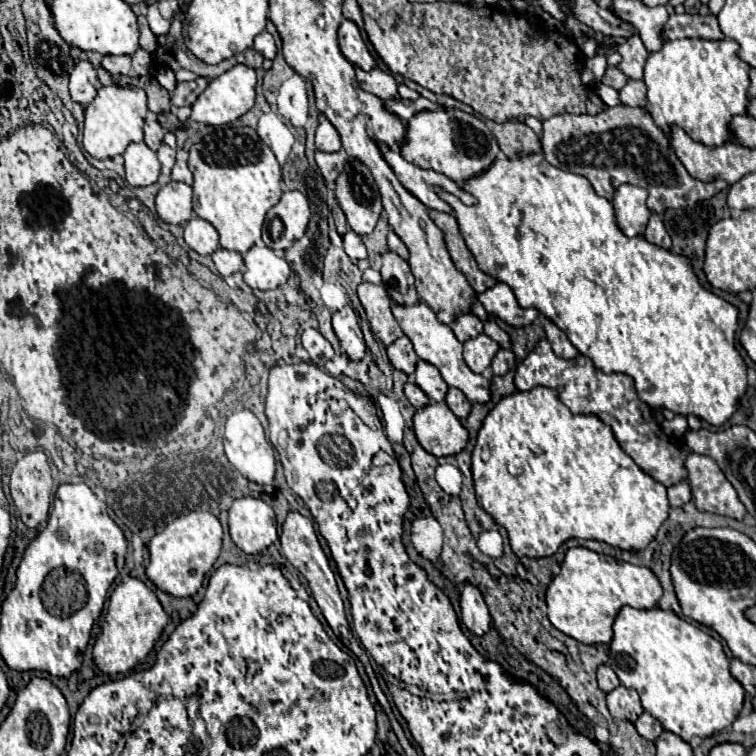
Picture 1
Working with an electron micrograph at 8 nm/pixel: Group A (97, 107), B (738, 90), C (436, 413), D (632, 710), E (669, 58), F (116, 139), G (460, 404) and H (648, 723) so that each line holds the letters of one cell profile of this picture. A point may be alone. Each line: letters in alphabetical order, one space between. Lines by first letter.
A F
B E
C
D
G
H

